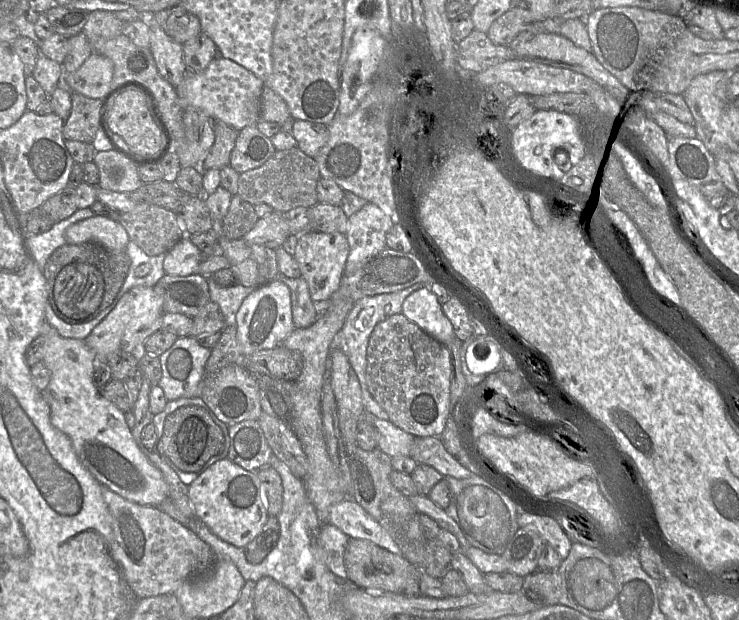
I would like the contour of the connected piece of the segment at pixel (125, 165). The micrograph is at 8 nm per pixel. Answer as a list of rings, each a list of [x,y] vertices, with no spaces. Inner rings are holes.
[[[112,149],[97,152],[93,163],[96,164],[99,171],[97,188],[114,192],[135,192],[142,185],[138,167]]]

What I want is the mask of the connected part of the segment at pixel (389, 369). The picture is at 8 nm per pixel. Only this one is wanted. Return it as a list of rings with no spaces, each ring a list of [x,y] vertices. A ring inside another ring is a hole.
[[[402,313],[394,314],[384,321],[379,322],[373,329],[367,346],[367,367],[366,384],[370,394],[377,403],[387,412],[390,421],[403,431],[414,437],[441,436],[448,417],[451,415],[450,384],[451,384],[451,353],[446,344],[439,343],[436,339],[422,329],[414,322],[407,319]]]

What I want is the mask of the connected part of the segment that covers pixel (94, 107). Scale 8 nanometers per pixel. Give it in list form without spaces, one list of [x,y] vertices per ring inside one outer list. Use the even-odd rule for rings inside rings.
[[[78,92],[71,93],[71,112],[64,121],[63,137],[91,144],[98,130],[101,99],[88,98]]]

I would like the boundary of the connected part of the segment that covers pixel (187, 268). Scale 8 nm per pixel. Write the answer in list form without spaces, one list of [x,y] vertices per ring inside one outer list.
[[[184,236],[165,254],[163,269],[168,275],[189,276],[198,274],[201,261],[202,252],[192,244],[188,236]]]

